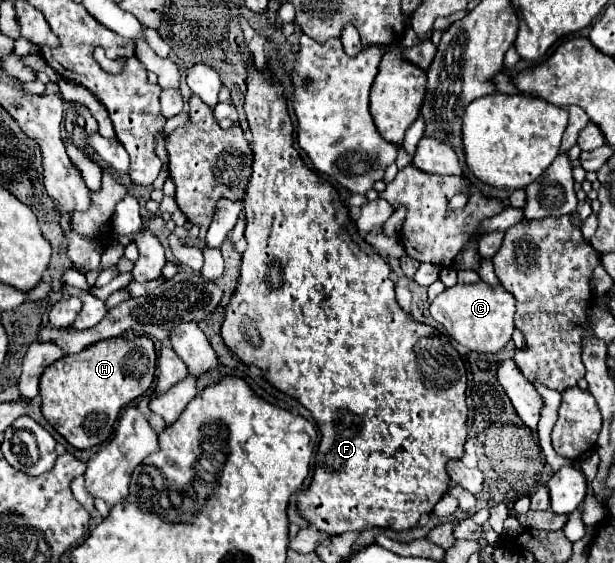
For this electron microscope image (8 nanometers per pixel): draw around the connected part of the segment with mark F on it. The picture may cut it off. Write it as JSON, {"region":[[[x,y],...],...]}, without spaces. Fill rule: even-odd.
{"region":[[[249,64],[247,68],[247,94],[245,94],[244,111],[249,124],[249,130],[253,134],[253,174],[251,174],[251,186],[247,186],[247,198],[245,198],[245,214],[247,214],[247,228],[245,228],[245,240],[247,250],[243,252],[243,264],[241,264],[241,276],[239,284],[227,304],[225,322],[221,326],[223,342],[229,346],[231,352],[235,352],[245,364],[255,364],[263,370],[263,376],[269,384],[279,388],[281,392],[297,398],[317,420],[317,426],[321,430],[321,442],[319,450],[315,454],[315,474],[305,490],[303,496],[297,498],[297,510],[299,514],[317,530],[329,536],[337,536],[343,532],[355,532],[365,528],[391,528],[391,530],[409,530],[413,528],[421,514],[431,512],[433,506],[441,500],[441,496],[449,488],[449,474],[445,470],[447,460],[461,458],[463,456],[463,444],[467,438],[467,406],[465,406],[465,388],[467,388],[467,376],[465,366],[459,356],[459,352],[451,346],[449,338],[439,334],[433,326],[415,322],[409,318],[409,314],[397,304],[395,300],[395,282],[391,280],[391,268],[389,264],[373,250],[373,246],[355,230],[355,222],[349,218],[345,204],[341,202],[335,186],[329,180],[319,180],[319,176],[305,166],[299,152],[293,146],[293,124],[291,116],[287,112],[287,96],[281,82],[275,78],[267,78],[267,74],[257,68],[255,64]]]}

